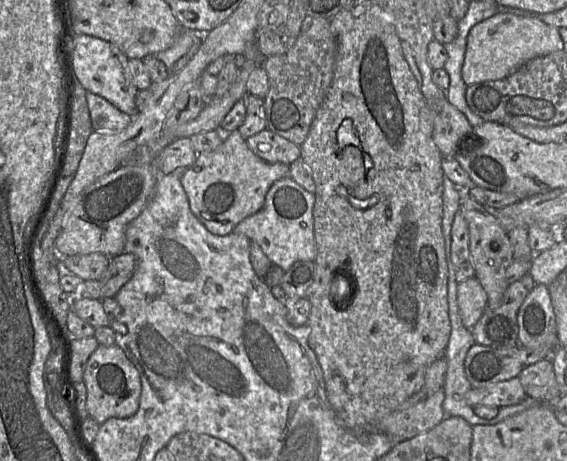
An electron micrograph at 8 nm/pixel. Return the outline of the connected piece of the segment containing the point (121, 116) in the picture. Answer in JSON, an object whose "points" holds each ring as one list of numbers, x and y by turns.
{"points":[[87,91,86,100,92,128,98,133,119,133,132,121,132,115,120,111,112,103,99,95]]}

